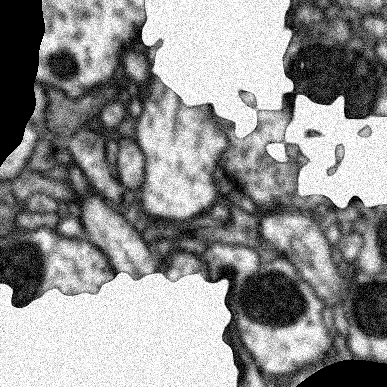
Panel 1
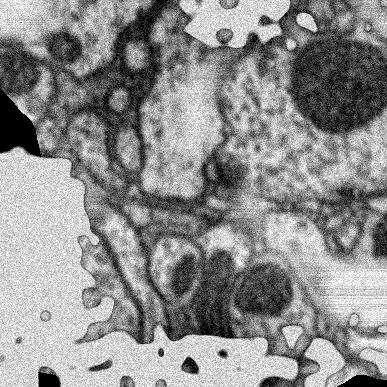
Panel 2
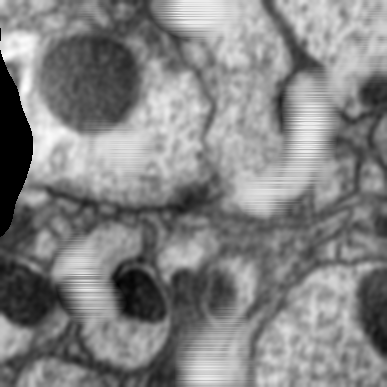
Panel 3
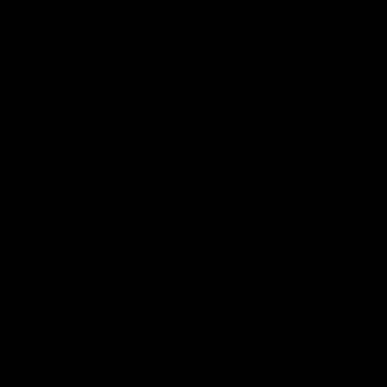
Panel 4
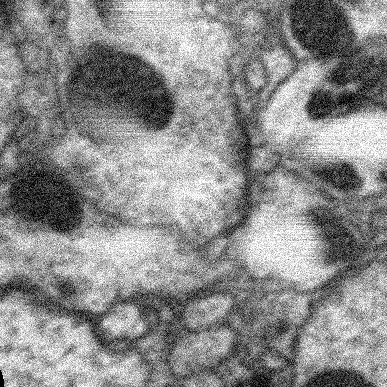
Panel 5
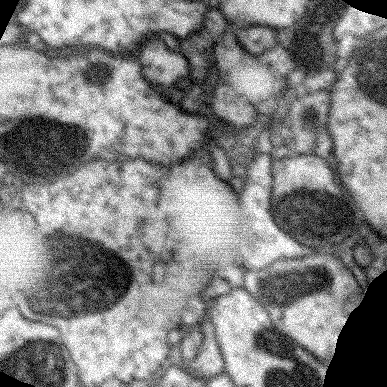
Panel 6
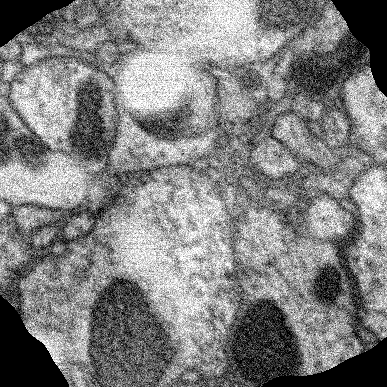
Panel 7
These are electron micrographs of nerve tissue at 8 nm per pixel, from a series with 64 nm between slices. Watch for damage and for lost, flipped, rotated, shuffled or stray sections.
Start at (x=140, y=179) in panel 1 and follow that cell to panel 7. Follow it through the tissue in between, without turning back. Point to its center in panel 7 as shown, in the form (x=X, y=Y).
(x=269, y=157)

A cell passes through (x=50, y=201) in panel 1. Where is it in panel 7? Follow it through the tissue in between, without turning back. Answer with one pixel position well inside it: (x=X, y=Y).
(x=311, y=112)

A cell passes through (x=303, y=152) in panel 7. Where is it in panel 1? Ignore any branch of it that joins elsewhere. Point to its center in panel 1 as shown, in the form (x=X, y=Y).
(x=88, y=149)

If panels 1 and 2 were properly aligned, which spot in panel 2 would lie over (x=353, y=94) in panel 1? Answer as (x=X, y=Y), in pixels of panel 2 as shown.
(x=354, y=91)

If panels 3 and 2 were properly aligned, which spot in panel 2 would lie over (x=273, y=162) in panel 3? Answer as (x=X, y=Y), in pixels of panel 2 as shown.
(x=152, y=132)

